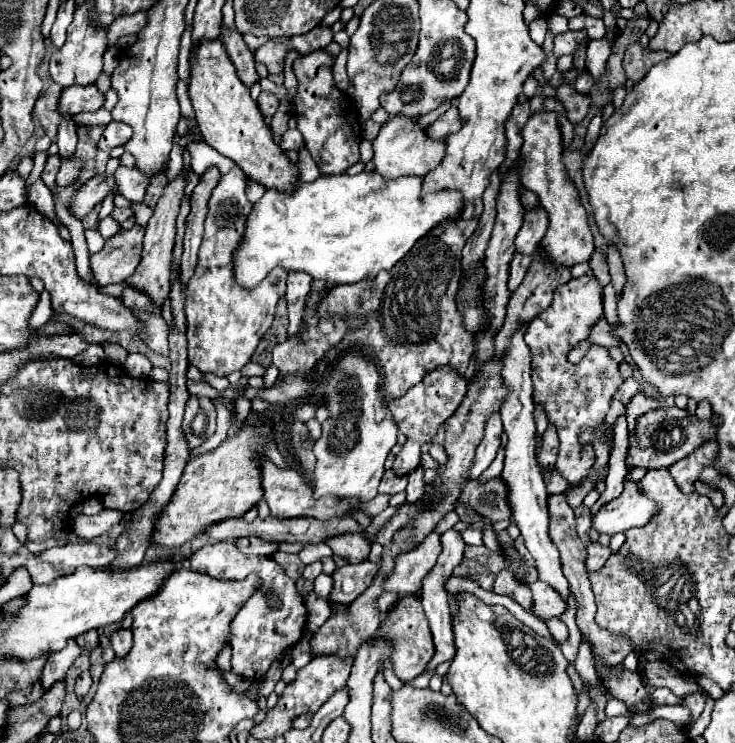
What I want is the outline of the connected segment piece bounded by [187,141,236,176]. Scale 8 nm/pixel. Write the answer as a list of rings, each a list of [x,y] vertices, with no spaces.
[[[204,141],[190,143],[187,149],[192,158],[191,167],[199,176],[212,165],[219,168],[222,176],[236,166],[235,162],[219,154],[214,148],[211,148],[208,144],[204,143]]]

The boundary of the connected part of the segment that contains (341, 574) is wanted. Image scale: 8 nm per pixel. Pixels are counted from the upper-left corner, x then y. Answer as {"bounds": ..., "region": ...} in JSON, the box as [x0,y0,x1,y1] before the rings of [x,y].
{"bounds":[329,560,379,606],"region":[[[365,560],[361,564],[347,564],[347,566],[339,568],[333,574],[335,584],[333,584],[329,602],[337,604],[337,606],[349,606],[359,594],[363,594],[371,586],[377,570],[379,570],[379,566],[369,560]]]}

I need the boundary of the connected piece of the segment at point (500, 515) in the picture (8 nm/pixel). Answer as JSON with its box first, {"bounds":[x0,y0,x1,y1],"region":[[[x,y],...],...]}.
{"bounds":[457,478,511,522],"region":[[[493,478],[487,484],[479,484],[479,480],[467,482],[457,500],[457,506],[463,504],[469,504],[477,514],[489,518],[491,522],[511,518],[511,510],[507,506],[507,486],[501,478]]]}

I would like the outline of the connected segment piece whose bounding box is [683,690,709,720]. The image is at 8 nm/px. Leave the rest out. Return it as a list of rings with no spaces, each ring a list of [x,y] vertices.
[[[702,690],[691,694],[691,696],[683,702],[683,706],[687,706],[687,708],[693,710],[693,720],[697,720],[697,716],[699,716],[705,708],[705,695],[709,695],[709,693],[706,690]]]

